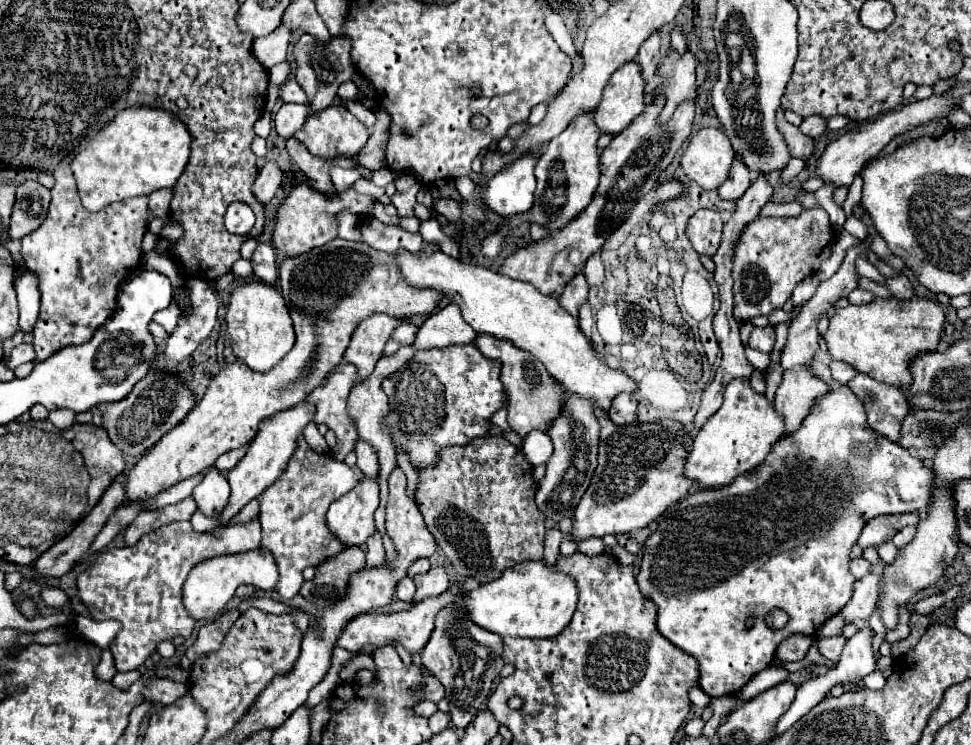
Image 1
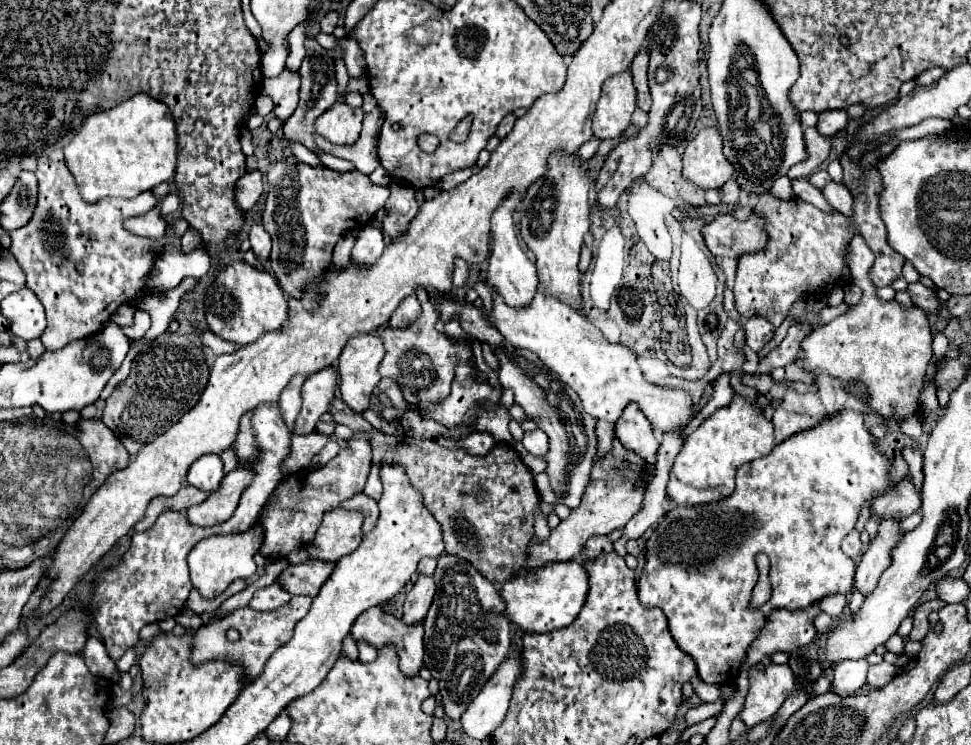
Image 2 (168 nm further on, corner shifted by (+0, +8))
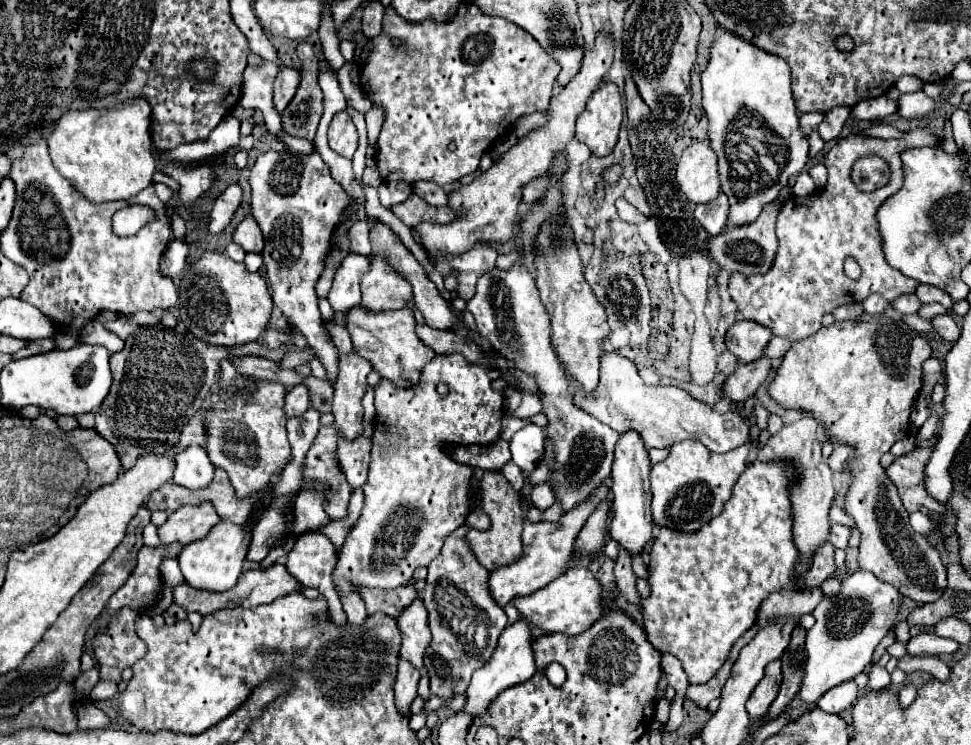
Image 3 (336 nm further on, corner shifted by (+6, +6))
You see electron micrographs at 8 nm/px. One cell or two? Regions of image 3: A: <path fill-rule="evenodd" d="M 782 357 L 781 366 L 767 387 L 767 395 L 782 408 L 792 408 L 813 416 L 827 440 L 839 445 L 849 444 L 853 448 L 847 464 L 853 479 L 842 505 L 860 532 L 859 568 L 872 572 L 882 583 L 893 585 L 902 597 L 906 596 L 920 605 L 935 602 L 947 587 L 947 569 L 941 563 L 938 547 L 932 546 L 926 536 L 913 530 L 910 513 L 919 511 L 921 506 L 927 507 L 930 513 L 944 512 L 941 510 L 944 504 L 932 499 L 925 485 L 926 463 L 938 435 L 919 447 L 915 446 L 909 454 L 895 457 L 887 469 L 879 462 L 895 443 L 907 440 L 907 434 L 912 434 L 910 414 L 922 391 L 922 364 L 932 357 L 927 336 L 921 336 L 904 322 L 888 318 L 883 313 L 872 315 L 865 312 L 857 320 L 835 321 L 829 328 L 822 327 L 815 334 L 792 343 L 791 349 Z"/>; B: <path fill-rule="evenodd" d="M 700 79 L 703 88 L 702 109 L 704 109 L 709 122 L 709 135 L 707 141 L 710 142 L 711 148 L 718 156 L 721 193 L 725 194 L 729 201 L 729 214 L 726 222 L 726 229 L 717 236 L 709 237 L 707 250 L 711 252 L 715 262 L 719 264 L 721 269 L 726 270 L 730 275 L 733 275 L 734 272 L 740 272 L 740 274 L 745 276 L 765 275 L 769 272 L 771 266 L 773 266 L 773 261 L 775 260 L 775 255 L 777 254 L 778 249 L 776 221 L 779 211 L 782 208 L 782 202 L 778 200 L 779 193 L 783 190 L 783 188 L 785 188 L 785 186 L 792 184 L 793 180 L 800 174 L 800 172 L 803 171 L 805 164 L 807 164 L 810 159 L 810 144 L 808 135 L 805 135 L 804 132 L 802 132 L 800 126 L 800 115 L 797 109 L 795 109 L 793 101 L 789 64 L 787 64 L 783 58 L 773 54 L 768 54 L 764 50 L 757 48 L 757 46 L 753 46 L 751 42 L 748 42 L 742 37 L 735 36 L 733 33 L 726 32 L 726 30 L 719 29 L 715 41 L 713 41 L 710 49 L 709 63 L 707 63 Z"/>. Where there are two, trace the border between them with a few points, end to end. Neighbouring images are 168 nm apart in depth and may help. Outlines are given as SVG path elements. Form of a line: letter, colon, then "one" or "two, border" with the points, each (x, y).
A: two, border (886, 469), (887, 476), (896, 488), (901, 503), (910, 512)
B: two, border (777, 200), (769, 201), (762, 208), (759, 215), (750, 223), (726, 226)

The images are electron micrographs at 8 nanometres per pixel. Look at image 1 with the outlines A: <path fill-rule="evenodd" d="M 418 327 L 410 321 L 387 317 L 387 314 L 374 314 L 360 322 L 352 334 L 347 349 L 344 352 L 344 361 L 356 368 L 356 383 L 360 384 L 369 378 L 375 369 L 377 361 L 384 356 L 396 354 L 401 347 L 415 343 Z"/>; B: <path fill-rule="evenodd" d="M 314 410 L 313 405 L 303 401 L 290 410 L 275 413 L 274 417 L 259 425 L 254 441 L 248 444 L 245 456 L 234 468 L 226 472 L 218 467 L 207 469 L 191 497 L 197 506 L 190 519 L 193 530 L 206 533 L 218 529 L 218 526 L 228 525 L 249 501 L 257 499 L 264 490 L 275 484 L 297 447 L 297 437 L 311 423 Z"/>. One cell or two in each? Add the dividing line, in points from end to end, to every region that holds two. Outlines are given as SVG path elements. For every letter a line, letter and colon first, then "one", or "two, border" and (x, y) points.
A: two, border (402, 320), (386, 339), (383, 349), (384, 354)
B: two, border (226, 472), (229, 494), (222, 511), (211, 516), (197, 509)

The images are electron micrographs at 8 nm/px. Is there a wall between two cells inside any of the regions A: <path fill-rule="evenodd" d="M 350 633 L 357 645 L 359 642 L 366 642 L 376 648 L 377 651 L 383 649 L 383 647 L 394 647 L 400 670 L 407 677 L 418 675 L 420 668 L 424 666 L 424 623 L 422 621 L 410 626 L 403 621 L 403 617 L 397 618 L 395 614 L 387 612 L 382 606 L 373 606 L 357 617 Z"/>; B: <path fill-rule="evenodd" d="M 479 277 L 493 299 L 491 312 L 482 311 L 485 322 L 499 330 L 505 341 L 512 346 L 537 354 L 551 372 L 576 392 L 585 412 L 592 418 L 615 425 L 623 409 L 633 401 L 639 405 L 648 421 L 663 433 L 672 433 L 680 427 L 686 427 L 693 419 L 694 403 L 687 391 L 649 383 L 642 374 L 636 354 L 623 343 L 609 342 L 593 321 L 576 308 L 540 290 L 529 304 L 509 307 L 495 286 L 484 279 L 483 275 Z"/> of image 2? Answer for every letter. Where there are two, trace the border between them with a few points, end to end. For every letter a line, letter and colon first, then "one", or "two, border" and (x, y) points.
A: one
B: one

